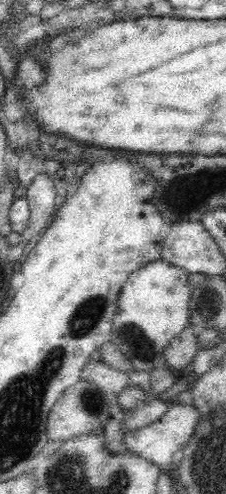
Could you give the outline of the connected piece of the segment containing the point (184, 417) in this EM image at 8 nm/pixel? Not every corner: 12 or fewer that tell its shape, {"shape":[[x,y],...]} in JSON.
{"shape":[[169,402],[159,420],[123,434],[124,452],[160,473],[193,436],[191,402]]}

